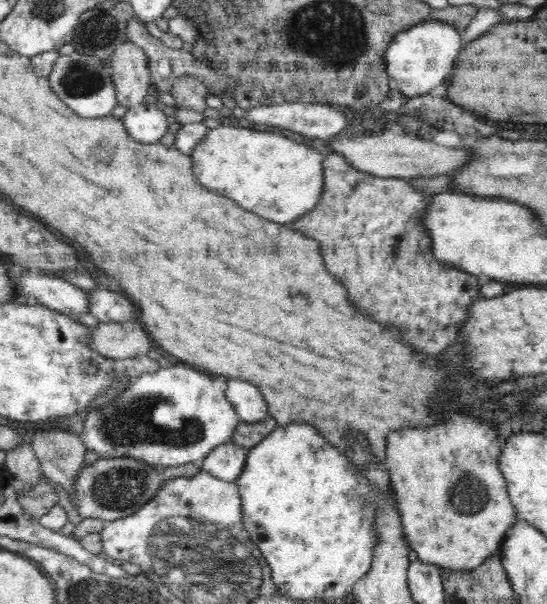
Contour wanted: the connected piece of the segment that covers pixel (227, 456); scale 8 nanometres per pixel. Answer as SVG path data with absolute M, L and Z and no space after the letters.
M229 442L214 448L209 456L204 458L200 467L202 471L213 474L216 478L228 482L235 482L246 466L248 450Z

